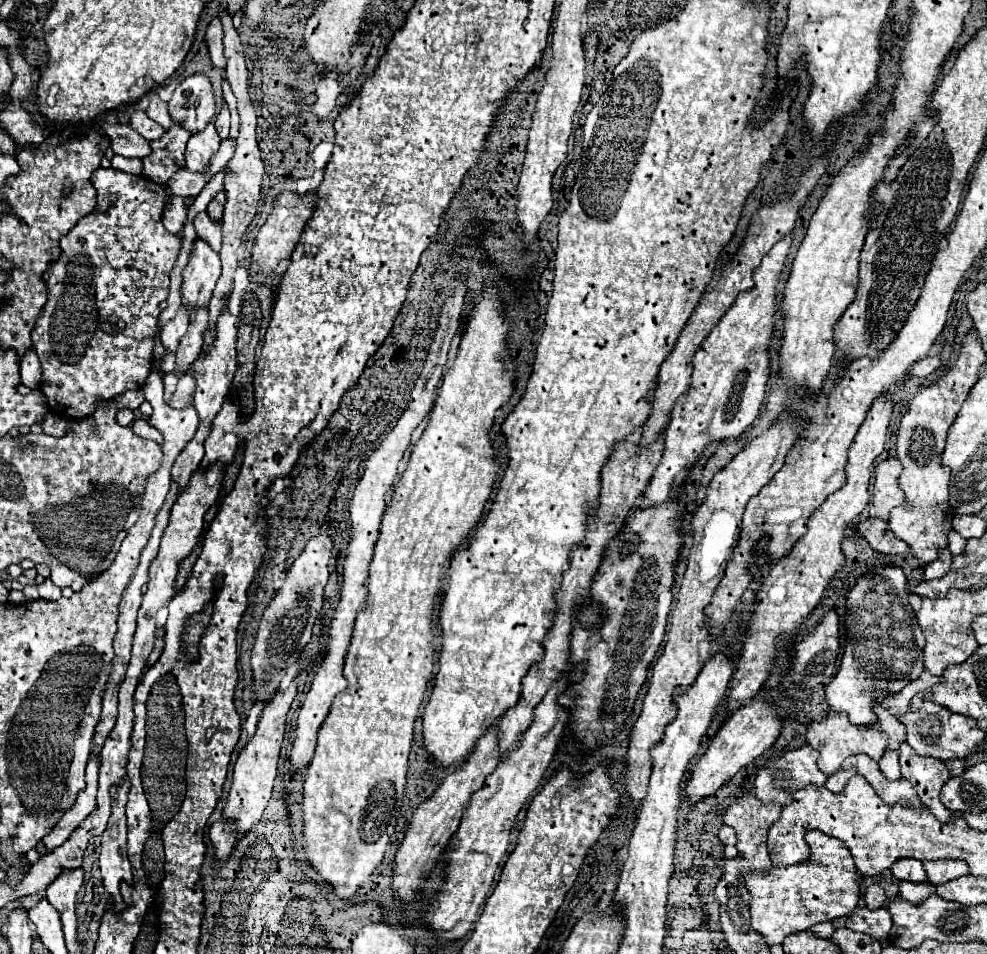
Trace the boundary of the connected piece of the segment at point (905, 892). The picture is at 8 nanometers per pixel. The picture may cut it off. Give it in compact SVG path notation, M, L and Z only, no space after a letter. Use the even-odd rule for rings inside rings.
M900 883L900 897L904 897L910 903L918 903L924 901L930 893L934 893L934 885L932 883Z

